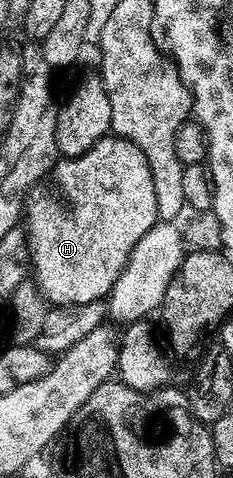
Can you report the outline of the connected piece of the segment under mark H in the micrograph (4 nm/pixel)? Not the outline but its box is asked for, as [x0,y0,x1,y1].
[25,134,159,305]

